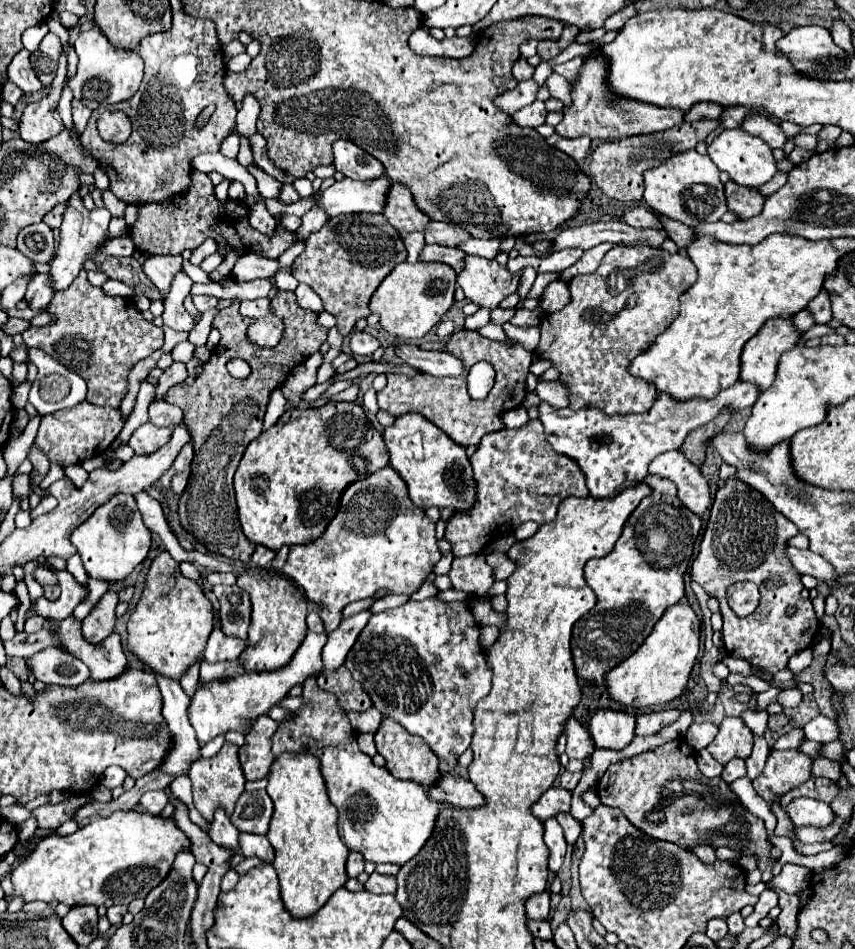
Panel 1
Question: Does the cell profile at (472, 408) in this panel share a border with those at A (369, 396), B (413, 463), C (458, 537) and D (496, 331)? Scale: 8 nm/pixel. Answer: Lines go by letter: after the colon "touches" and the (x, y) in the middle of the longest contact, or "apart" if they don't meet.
A: touches (377, 400)
B: touches (434, 424)
C: touches (488, 433)
D: touches (495, 340)

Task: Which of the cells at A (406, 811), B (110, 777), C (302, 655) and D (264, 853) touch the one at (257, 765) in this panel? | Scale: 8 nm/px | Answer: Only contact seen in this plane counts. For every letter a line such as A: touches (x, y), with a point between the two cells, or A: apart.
A: touches (271, 742)
B: apart
C: touches (254, 721)
D: apart

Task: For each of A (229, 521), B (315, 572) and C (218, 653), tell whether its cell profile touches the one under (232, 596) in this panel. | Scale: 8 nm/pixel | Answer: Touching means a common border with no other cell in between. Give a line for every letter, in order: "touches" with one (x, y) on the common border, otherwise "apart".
A: apart
B: apart
C: touches (230, 636)

